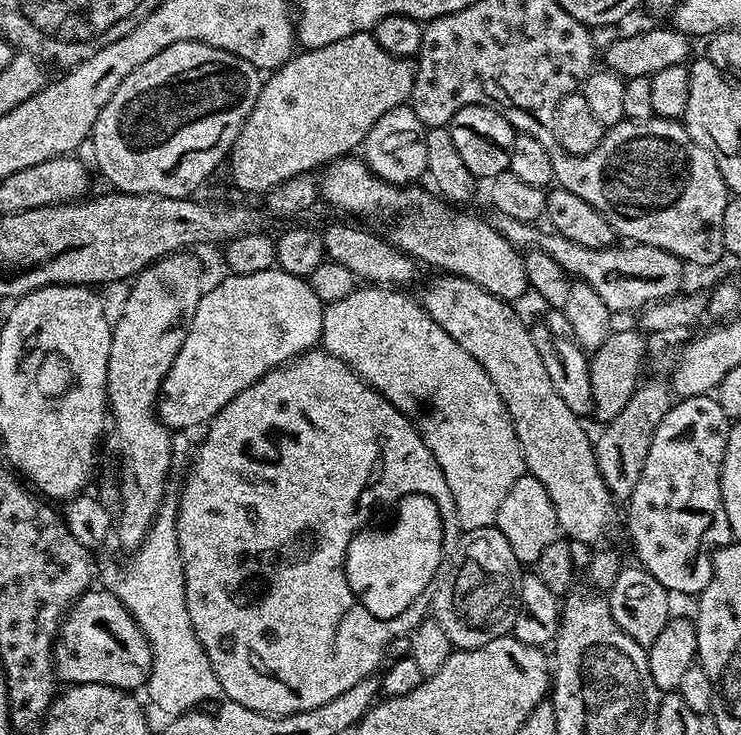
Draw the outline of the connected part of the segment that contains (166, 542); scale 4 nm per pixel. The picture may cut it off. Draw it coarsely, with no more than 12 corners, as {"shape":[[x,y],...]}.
{"shape":[[177,493],[103,580],[150,642],[172,718],[224,696],[186,610]]}

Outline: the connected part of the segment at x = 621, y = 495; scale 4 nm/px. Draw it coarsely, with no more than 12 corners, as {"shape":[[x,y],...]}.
{"shape":[[667,379],[637,387],[594,440],[602,482],[627,502],[658,422],[674,403]]}

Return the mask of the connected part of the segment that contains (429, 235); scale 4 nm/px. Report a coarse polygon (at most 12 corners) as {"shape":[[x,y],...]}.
{"shape":[[360,158],[319,173],[323,203],[388,227],[432,270],[516,302],[521,249],[427,187]]}

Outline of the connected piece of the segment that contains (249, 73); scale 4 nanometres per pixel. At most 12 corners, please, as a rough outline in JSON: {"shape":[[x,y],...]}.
{"shape":[[198,42],[130,73],[92,127],[121,192],[191,197],[261,69]]}

